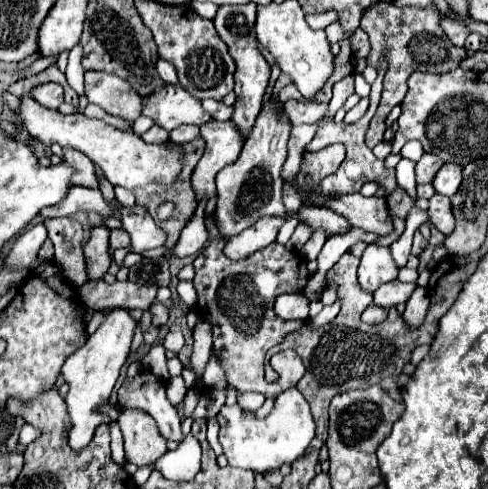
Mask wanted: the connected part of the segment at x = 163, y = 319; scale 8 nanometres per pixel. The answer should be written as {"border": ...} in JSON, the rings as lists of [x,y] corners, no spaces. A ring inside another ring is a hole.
{"border":[[[155,301],[149,309],[151,309],[151,313],[153,313],[153,323],[155,323],[155,325],[165,325],[165,323],[167,323],[167,319],[169,319],[169,309],[167,309],[163,303]]]}

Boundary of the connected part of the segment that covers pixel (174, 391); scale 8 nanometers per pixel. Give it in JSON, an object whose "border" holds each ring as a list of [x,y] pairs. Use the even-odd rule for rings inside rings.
{"border":[[[173,377],[167,381],[167,399],[173,403],[173,405],[181,405],[183,397],[185,397],[185,385],[183,385],[183,379],[181,377]]]}

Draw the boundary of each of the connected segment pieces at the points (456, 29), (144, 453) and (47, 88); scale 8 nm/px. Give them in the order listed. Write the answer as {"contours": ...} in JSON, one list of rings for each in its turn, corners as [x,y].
{"contours":[[[[441,17],[439,25],[441,25],[443,33],[445,33],[455,45],[463,45],[463,43],[465,43],[465,37],[469,35],[469,29],[467,29],[465,25],[461,25],[461,23],[457,23],[457,21],[449,19],[449,17]]],[[[121,409],[117,423],[125,439],[127,461],[143,467],[147,463],[155,463],[167,451],[165,437],[147,413],[139,409]]],[[[43,83],[31,89],[31,97],[43,107],[57,109],[63,103],[63,87],[57,83]]]]}

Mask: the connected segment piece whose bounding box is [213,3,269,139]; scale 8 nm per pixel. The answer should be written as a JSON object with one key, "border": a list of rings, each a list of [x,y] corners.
{"border":[[[245,3],[245,5],[223,5],[223,7],[219,7],[217,17],[213,19],[219,37],[227,43],[229,53],[237,63],[237,71],[235,71],[235,95],[237,95],[237,101],[233,105],[235,111],[231,115],[231,121],[245,139],[249,137],[249,133],[251,133],[251,129],[255,125],[255,117],[259,115],[263,95],[265,95],[267,83],[269,83],[269,63],[265,61],[265,57],[257,49],[255,17],[257,17],[257,5],[255,3]]]}

